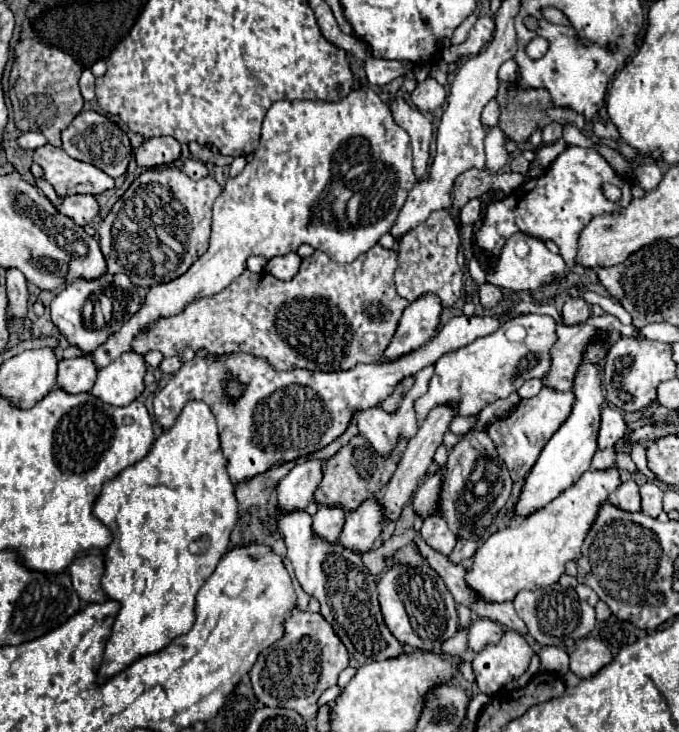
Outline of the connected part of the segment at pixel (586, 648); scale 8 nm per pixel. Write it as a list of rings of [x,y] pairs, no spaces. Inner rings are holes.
[[[584,638],[570,654],[570,670],[580,678],[590,678],[612,662],[608,646],[596,638]]]

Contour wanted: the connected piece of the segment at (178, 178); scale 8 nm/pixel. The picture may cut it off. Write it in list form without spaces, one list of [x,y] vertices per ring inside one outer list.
[[[174,166],[144,170],[112,206],[98,230],[108,272],[124,272],[136,286],[146,288],[182,276],[208,248],[212,204],[220,192],[222,186],[214,176],[192,180]]]

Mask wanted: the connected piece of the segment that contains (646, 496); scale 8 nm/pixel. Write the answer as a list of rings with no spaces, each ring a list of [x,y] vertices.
[[[646,482],[640,486],[642,494],[642,512],[656,518],[662,512],[662,488],[658,488],[654,482]]]

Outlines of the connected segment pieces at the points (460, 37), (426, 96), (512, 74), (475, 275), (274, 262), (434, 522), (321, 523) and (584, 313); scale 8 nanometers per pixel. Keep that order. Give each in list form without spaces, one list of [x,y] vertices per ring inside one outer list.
[[[472,14],[472,16],[468,16],[460,26],[456,28],[451,38],[451,44],[462,44],[466,38],[468,38],[468,30],[474,26],[474,22],[478,20],[478,16],[476,14]]]
[[[426,78],[424,82],[420,82],[414,92],[412,92],[412,104],[416,108],[420,108],[422,112],[426,110],[434,110],[438,106],[442,106],[442,102],[446,100],[446,90],[442,84],[438,84],[434,78]]]
[[[506,60],[500,70],[498,70],[498,78],[500,80],[510,80],[510,82],[518,82],[518,64],[516,60]]]
[[[473,256],[468,263],[469,273],[477,285],[486,283],[485,273],[483,267],[476,256]]]
[[[290,252],[278,258],[270,258],[266,264],[266,270],[280,280],[292,280],[300,268],[300,260],[302,258],[296,252]]]
[[[430,516],[424,520],[422,530],[420,530],[420,538],[436,552],[450,556],[450,552],[456,546],[456,536],[448,530],[448,524],[444,522],[444,518],[440,516]]]
[[[318,506],[314,514],[314,530],[320,538],[338,538],[344,526],[344,510],[340,506]]]
[[[576,296],[576,298],[568,298],[564,302],[564,308],[562,308],[562,316],[564,316],[564,322],[566,324],[578,324],[582,320],[586,320],[590,316],[590,306],[584,298]]]

